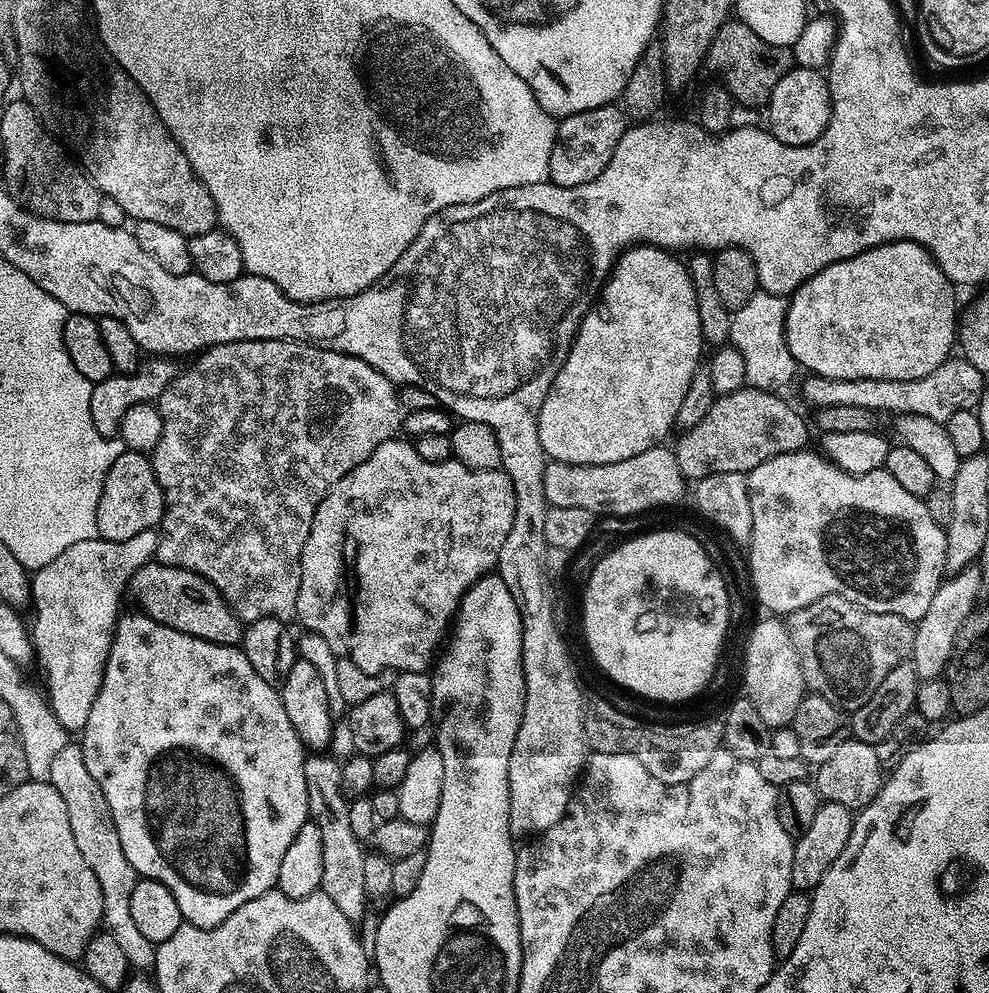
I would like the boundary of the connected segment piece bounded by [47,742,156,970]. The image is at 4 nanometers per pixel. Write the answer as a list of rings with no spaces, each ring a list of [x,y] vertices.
[[[69,742],[55,756],[54,766],[50,766],[48,771],[47,783],[52,784],[58,794],[62,794],[74,843],[78,845],[78,850],[82,850],[82,858],[86,858],[90,870],[94,870],[94,878],[98,878],[98,887],[102,890],[103,927],[116,939],[133,969],[151,969],[156,963],[156,945],[138,931],[130,915],[130,894],[134,894],[138,877],[134,866],[130,866],[130,858],[126,858],[126,850],[122,850],[122,838],[118,838],[118,826],[114,826],[106,794],[102,794],[98,782],[94,782],[90,770],[86,770],[84,749],[79,743]]]

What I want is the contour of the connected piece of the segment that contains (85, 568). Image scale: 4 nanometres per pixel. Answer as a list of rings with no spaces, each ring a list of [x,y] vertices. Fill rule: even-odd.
[[[151,528],[142,534],[134,534],[134,538],[126,538],[126,542],[110,542],[99,538],[78,542],[70,546],[70,550],[58,554],[54,562],[35,569],[31,577],[30,608],[36,611],[36,617],[30,620],[34,660],[37,665],[40,663],[44,671],[43,687],[46,689],[48,705],[58,722],[62,722],[70,734],[83,733],[90,718],[90,706],[94,706],[94,698],[98,698],[98,690],[104,681],[104,667],[108,661],[112,635],[116,632],[116,622],[122,612],[120,599],[126,596],[126,589],[131,585],[134,573],[142,566],[153,563],[159,541],[159,531]]]

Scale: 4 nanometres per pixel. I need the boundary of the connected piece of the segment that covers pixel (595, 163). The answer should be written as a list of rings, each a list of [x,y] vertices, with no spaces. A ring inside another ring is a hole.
[[[615,103],[603,104],[594,110],[582,110],[573,116],[563,117],[556,125],[556,141],[550,150],[550,166],[548,180],[551,183],[569,188],[582,186],[602,170],[614,158],[614,150],[618,150],[618,142],[622,142],[622,134],[626,131],[626,113],[623,107]]]

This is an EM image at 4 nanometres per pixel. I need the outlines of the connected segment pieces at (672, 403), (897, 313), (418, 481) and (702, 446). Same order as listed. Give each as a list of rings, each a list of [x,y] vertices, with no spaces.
[[[652,244],[633,246],[620,253],[619,260],[612,267],[612,275],[605,280],[598,299],[580,321],[580,329],[572,340],[572,349],[568,351],[564,365],[558,370],[542,402],[542,410],[538,414],[538,438],[549,461],[561,460],[567,464],[622,462],[626,458],[634,458],[634,454],[642,454],[642,450],[657,447],[663,441],[660,439],[674,428],[676,415],[682,406],[682,398],[686,395],[686,386],[690,386],[690,378],[701,367],[700,347],[704,348],[706,343],[700,329],[694,286],[691,285],[687,267],[683,263],[679,264],[672,256],[675,255],[671,251],[655,248]]]
[[[892,240],[857,256],[826,266],[814,274],[787,301],[786,346],[801,369],[835,380],[926,378],[953,355],[958,340],[956,292],[944,269],[913,240]]]
[[[393,438],[382,442],[350,474],[343,476],[328,491],[326,498],[316,508],[314,522],[310,526],[310,534],[306,538],[306,546],[302,550],[302,582],[298,586],[298,602],[296,603],[295,619],[301,620],[307,631],[316,632],[326,638],[326,646],[334,650],[337,658],[354,662],[358,670],[367,672],[428,672],[433,667],[434,656],[431,652],[441,647],[454,617],[460,610],[460,599],[469,592],[474,582],[485,579],[488,572],[500,562],[502,542],[506,542],[506,534],[514,522],[514,486],[510,478],[500,468],[494,470],[470,470],[457,460],[446,462],[426,462],[422,454],[418,454],[415,443],[404,438]]]
[[[747,386],[734,390],[734,394],[717,396],[698,426],[683,429],[680,441],[674,444],[678,470],[685,481],[695,482],[710,474],[747,474],[770,458],[807,449],[807,422],[780,396],[775,391]]]

